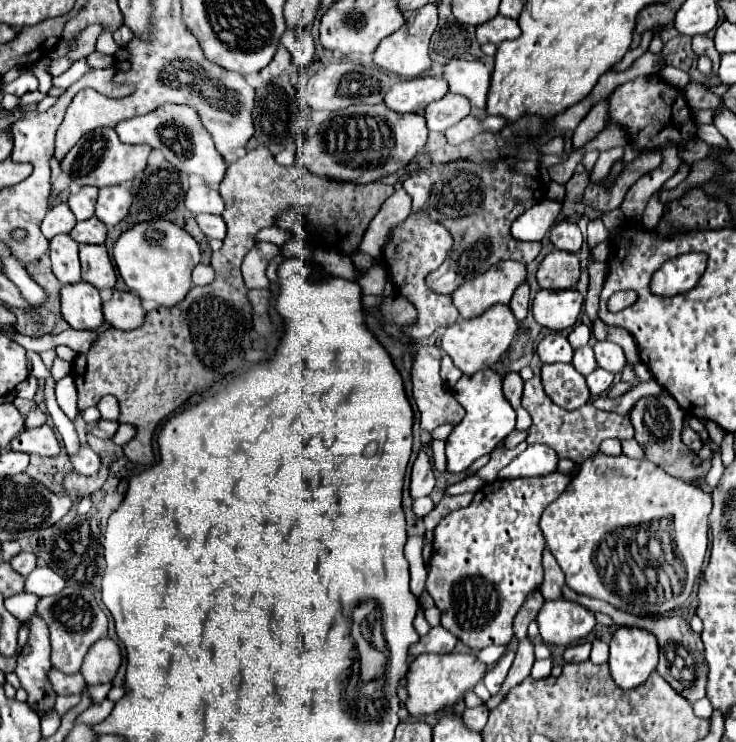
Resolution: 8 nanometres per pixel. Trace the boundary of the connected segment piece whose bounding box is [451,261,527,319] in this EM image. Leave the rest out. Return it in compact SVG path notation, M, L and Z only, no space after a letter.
M501 261L487 273L481 273L481 277L459 285L451 295L453 305L463 319L473 319L497 303L507 305L517 285L525 281L525 275L525 265L517 261Z

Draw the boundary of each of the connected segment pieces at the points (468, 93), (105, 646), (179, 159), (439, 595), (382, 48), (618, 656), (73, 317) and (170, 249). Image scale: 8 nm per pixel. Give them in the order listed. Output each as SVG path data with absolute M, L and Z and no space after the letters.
M453 59L443 67L443 77L449 83L451 93L467 97L475 111L485 111L491 71L481 61Z
M109 637L97 641L93 649L89 649L89 657L85 657L85 665L81 667L81 675L87 685L111 683L121 665L121 651L117 643Z
M165 103L147 115L133 117L131 121L119 123L115 129L117 129L117 135L121 137L121 141L145 143L145 145L151 145L153 149L161 149L165 153L167 161L171 165L175 165L179 171L201 175L201 177L205 177L207 183L217 185L217 183L221 183L221 179L225 175L227 165L225 165L223 157L215 149L215 143L213 143L209 131L205 129L205 125L201 123L201 117L189 105Z
M559 471L543 477L521 477L509 481L495 479L491 483L485 483L475 493L469 507L451 511L435 527L427 591L441 611L441 625L457 639L461 639L467 647L483 649L489 645L507 645L511 641L513 617L517 615L529 593L537 591L543 581L541 553L545 549L545 541L539 529L539 517L543 509L565 491L569 481L571 477Z
M429 3L429 5L421 7L419 11L405 11L403 17L405 17L405 25L379 43L379 47L373 53L373 63L387 73L393 73L393 75L399 75L405 79L413 79L413 77L423 75L431 67L429 39L431 39L433 31L437 29L437 5Z
M619 627L609 643L611 677L621 689L643 685L657 667L657 637L639 627Z
M87 281L63 285L61 315L73 329L97 329L103 325L99 291Z
M149 221L125 231L113 247L113 257L133 295L141 301L155 301L159 307L175 307L193 285L191 271L199 263L199 245L175 223Z

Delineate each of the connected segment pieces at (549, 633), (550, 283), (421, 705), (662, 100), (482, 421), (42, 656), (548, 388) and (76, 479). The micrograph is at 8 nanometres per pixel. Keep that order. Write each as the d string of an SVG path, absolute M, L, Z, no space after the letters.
M559 599L559 601L545 601L539 615L539 635L547 645L573 645L585 639L593 627L595 617L589 609L579 603Z
M553 249L539 265L537 281L541 289L571 289L577 287L581 275L579 257L567 251Z
M471 653L421 654L411 661L411 669L407 673L409 699L405 707L413 717L449 711L485 677L485 673L487 665Z
M639 77L625 85L619 85L611 97L609 107L609 123L623 125L629 131L631 141L639 149L657 149L665 143L683 145L693 139L695 121L691 117L689 105L681 89L671 87L667 81L659 77Z
M483 369L473 375L461 375L461 379L453 387L453 393L467 413L447 437L447 471L465 473L475 459L491 453L497 443L515 429L515 409L503 397L501 377L493 369Z
M33 615L29 623L31 623L31 635L25 649L17 653L15 673L21 681L21 687L29 695L27 705L35 713L45 715L53 711L57 697L49 681L49 671L51 671L49 633L45 629L45 623L37 615Z
M553 363L543 365L541 379L545 393L563 409L577 409L585 405L591 397L589 387L585 385L585 377L575 371L571 363Z
M103 465L99 475L95 477L81 477L79 473L69 473L65 477L65 489L73 497L89 497L93 491L97 491L105 483L105 477L107 477L107 465Z

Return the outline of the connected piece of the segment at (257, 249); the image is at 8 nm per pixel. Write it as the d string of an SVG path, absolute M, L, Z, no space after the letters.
M259 242L245 255L241 271L245 285L249 289L267 289L269 279L265 275L265 269L273 257L280 254L280 247L268 242Z

